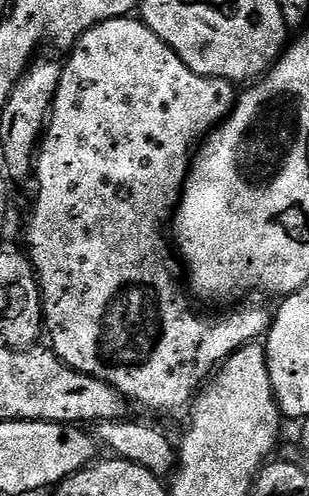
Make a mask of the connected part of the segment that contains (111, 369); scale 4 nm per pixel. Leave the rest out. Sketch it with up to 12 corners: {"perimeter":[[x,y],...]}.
{"perimeter":[[132,16],[77,40],[25,225],[53,354],[186,408],[269,332],[165,238],[234,82]]}

